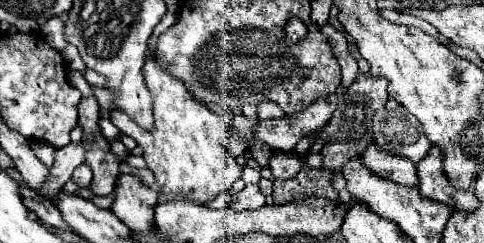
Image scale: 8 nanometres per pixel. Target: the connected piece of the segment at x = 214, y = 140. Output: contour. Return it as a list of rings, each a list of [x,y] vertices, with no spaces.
[[[152,47],[150,51],[152,53],[148,55],[144,67],[147,87],[154,91],[154,129],[146,131],[138,127],[124,111],[112,111],[110,121],[144,149],[144,159],[148,163],[148,169],[156,175],[160,191],[186,193],[194,203],[206,203],[218,193],[226,191],[226,185],[232,187],[232,183],[240,177],[242,167],[222,143],[222,117],[200,103],[200,99],[194,99],[186,83],[170,75],[166,67],[156,61]]]

